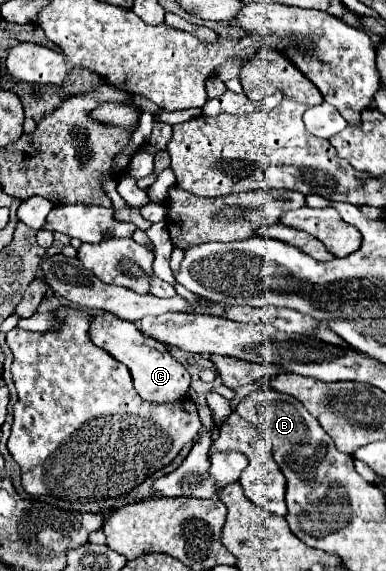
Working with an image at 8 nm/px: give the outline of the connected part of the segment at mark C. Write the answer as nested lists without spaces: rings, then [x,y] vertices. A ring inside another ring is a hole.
[[[102,313],[96,315],[90,327],[90,339],[106,349],[108,353],[112,353],[120,363],[124,363],[134,379],[134,389],[136,393],[150,403],[174,403],[178,399],[182,399],[190,387],[190,373],[170,355],[170,351],[166,351],[168,347],[162,345],[156,339],[144,337],[142,331],[130,323],[124,321],[120,317],[114,317],[110,313]],[[164,349],[164,351],[160,351]]]

